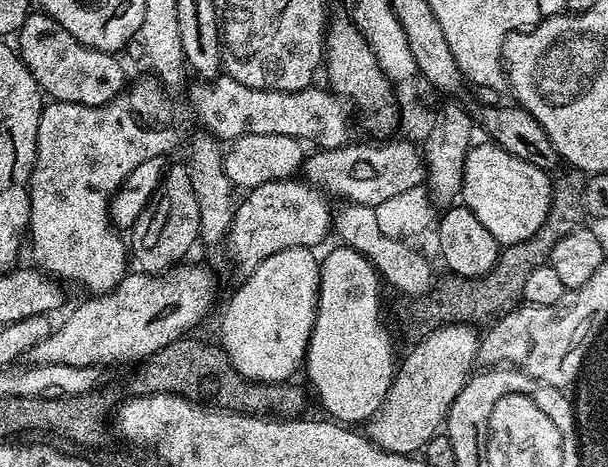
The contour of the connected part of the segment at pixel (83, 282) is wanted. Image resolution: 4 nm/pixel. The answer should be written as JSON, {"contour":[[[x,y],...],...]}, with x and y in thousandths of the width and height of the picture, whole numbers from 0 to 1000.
{"contour":[[[240,176],[215,182],[211,197],[196,201],[174,227],[84,216],[69,229],[59,343],[49,379],[46,535],[49,527],[56,542],[54,567],[69,585],[104,608],[123,604],[148,634],[189,621],[211,585],[211,518],[184,473],[184,420],[199,407],[207,381],[224,368],[237,343],[278,332],[278,321],[293,304],[291,266],[273,261],[280,253],[280,227],[266,203],[268,186],[252,182]]]}

